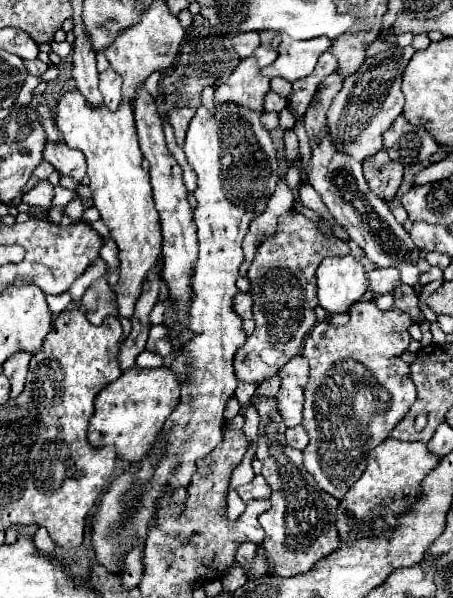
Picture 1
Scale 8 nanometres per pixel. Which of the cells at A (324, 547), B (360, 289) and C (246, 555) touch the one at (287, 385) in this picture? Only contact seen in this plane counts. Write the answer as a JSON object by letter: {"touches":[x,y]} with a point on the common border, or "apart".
{"A":{"touches":[279,413]},"B":"apart","C":"apart"}

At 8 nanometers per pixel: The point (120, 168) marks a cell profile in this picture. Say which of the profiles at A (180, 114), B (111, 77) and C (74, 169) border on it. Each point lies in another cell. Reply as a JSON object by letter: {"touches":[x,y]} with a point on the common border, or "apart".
{"A":"apart","B":{"touches":[111,108]},"C":{"touches":[80,150]}}

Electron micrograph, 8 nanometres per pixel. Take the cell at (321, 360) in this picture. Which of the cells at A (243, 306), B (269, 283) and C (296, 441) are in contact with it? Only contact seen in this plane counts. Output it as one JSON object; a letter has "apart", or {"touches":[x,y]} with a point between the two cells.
{"A":"apart","B":{"touches":[305,338]},"C":{"touches":[307,435]}}

